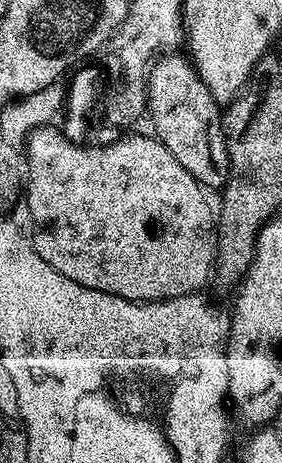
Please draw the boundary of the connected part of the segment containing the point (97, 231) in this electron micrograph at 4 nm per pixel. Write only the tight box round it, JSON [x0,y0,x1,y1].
[26,127,217,301]

